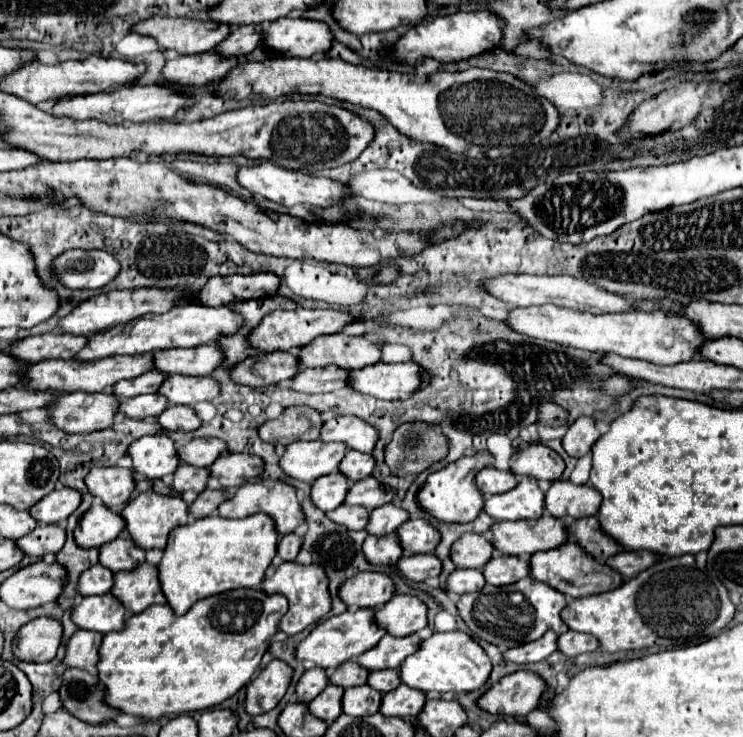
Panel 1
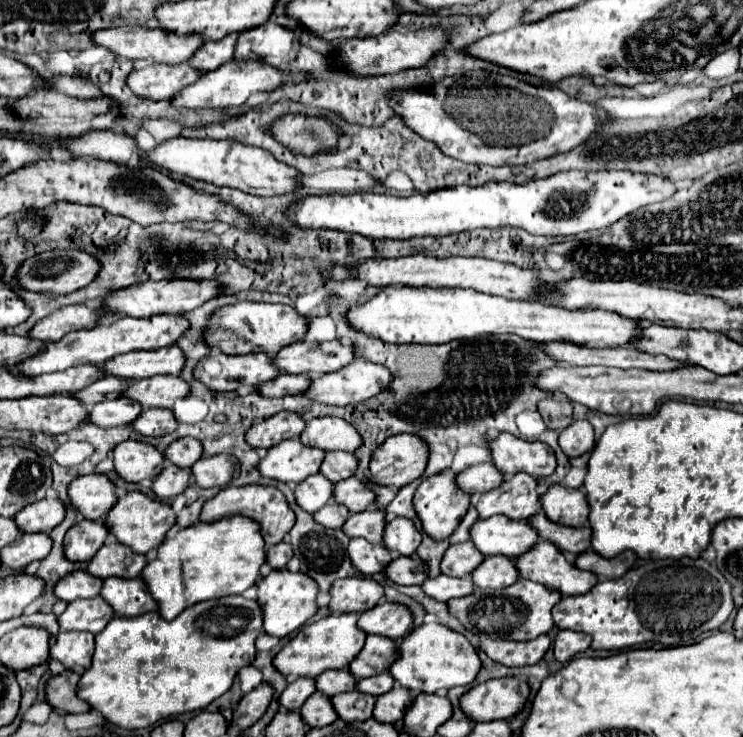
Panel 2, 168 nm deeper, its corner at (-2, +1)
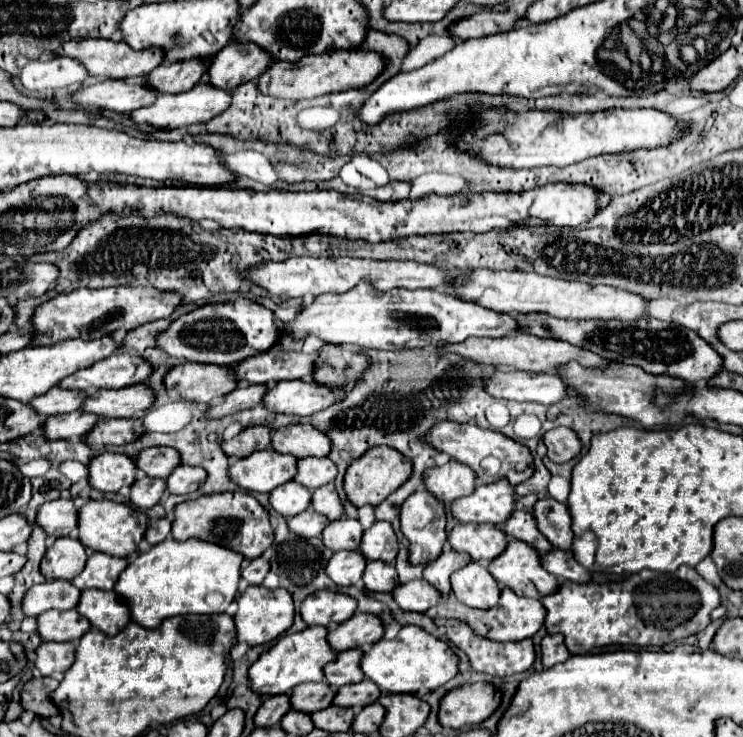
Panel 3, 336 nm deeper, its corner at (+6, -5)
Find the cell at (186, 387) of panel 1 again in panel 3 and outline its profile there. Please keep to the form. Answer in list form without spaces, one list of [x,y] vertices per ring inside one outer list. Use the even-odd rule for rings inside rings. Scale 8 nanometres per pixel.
[[[130,385],[126,389],[96,389],[82,405],[84,411],[106,417],[142,417],[156,401],[148,385]]]

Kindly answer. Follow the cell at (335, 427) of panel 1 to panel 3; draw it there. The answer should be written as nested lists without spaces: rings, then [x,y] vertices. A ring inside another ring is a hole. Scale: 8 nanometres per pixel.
[[[288,425],[272,433],[272,449],[278,453],[290,453],[294,457],[308,457],[296,453],[330,453],[330,439],[318,427],[306,425]]]

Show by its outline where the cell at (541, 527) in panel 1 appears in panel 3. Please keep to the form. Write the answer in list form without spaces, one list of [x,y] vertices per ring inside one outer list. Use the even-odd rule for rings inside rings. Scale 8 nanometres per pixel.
[[[458,523],[450,533],[448,541],[454,551],[468,553],[472,561],[494,561],[508,545],[506,533],[496,525],[470,525]]]

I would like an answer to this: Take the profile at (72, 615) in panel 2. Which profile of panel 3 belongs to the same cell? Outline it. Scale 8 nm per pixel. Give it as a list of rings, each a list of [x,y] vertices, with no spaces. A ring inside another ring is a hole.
[[[76,609],[70,611],[46,611],[38,617],[38,633],[42,641],[78,641],[88,629],[90,621]]]

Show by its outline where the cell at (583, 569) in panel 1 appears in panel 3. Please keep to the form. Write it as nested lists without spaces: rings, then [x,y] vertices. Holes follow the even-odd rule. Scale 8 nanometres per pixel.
[[[510,541],[488,571],[500,585],[508,585],[520,597],[542,599],[560,587],[560,581],[542,567],[540,553],[530,545],[522,545],[522,541]]]

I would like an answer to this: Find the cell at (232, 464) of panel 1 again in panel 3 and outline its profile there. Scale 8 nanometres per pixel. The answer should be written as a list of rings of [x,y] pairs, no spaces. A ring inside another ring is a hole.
[[[178,465],[174,473],[166,479],[168,493],[186,495],[196,489],[200,489],[206,481],[206,471],[202,467],[190,467],[190,465]]]

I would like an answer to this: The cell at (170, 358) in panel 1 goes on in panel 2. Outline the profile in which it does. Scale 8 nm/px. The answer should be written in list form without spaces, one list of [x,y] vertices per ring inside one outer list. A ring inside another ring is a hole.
[[[178,345],[162,347],[158,351],[130,351],[126,355],[116,355],[100,367],[106,375],[122,379],[178,375],[184,367],[184,353],[178,349]]]

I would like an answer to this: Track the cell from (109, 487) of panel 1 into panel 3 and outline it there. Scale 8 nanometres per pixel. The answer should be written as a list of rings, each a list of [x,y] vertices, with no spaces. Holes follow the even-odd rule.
[[[60,497],[56,501],[44,503],[38,509],[36,519],[44,531],[48,533],[48,539],[68,537],[78,529],[78,509],[74,505],[72,497]]]

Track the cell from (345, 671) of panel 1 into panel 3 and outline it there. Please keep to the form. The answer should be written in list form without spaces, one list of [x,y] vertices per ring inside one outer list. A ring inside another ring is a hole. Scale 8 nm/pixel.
[[[320,681],[320,683],[302,683],[302,685],[296,685],[292,689],[290,703],[292,703],[292,709],[304,711],[304,713],[314,713],[314,711],[330,707],[334,695],[336,693],[324,681]]]

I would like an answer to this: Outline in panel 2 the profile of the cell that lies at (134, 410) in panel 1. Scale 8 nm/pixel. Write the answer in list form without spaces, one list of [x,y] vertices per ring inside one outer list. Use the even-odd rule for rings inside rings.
[[[112,399],[94,405],[88,413],[88,423],[102,429],[110,429],[132,423],[134,415],[138,415],[140,411],[142,407],[138,407],[138,403],[130,403],[130,399]]]

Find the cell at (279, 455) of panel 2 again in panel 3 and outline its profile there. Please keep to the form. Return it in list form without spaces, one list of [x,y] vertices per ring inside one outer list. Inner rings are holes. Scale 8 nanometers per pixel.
[[[274,449],[256,451],[230,467],[234,479],[246,491],[272,491],[278,485],[292,481],[298,471],[298,459],[282,455]]]

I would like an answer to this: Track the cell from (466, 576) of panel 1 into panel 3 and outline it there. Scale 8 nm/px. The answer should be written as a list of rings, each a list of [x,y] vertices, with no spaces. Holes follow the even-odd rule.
[[[424,579],[404,583],[398,589],[394,589],[392,595],[400,605],[400,609],[404,611],[428,611],[430,607],[438,605],[442,599],[440,591],[434,589],[434,585],[430,585]]]

